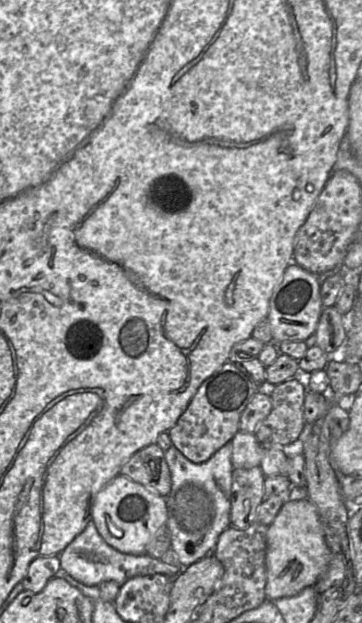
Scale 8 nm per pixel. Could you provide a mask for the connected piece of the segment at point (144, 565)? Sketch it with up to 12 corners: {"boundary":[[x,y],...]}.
{"boundary":[[90,521],[59,555],[61,574],[120,586],[180,568],[109,546]]}

